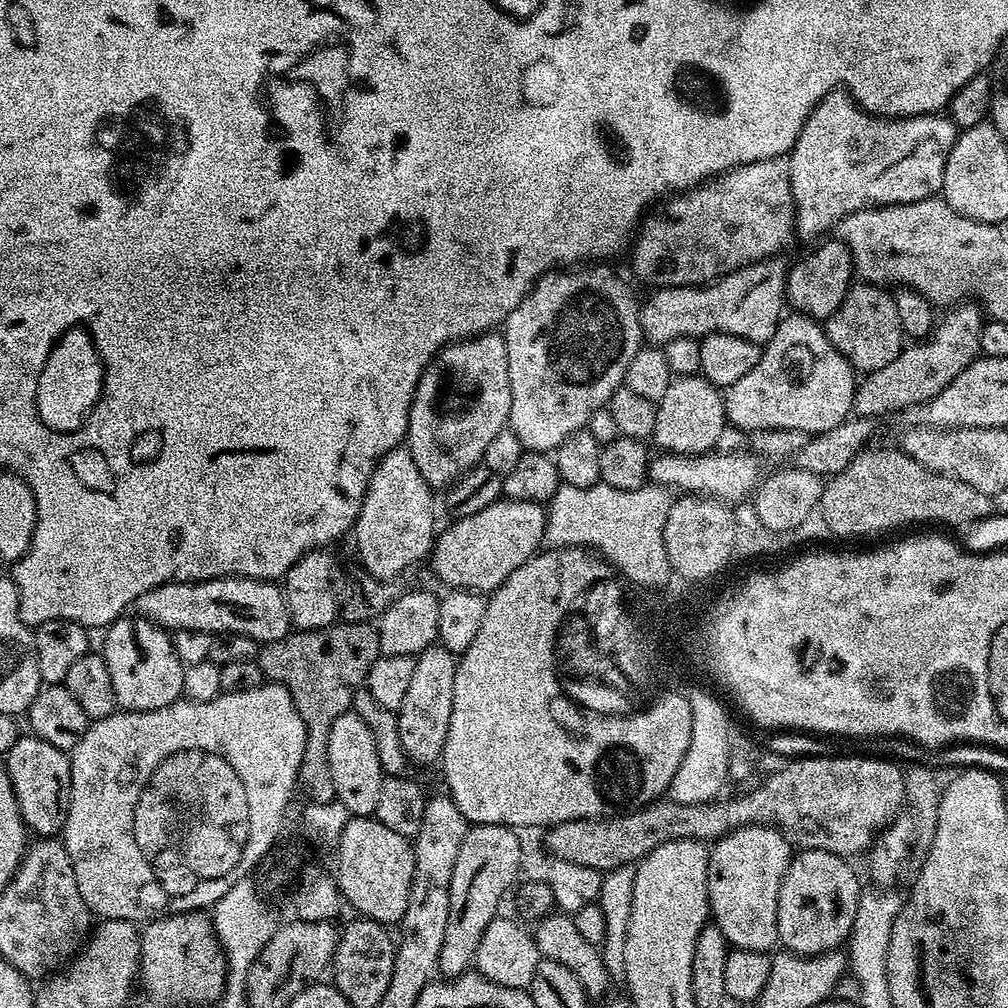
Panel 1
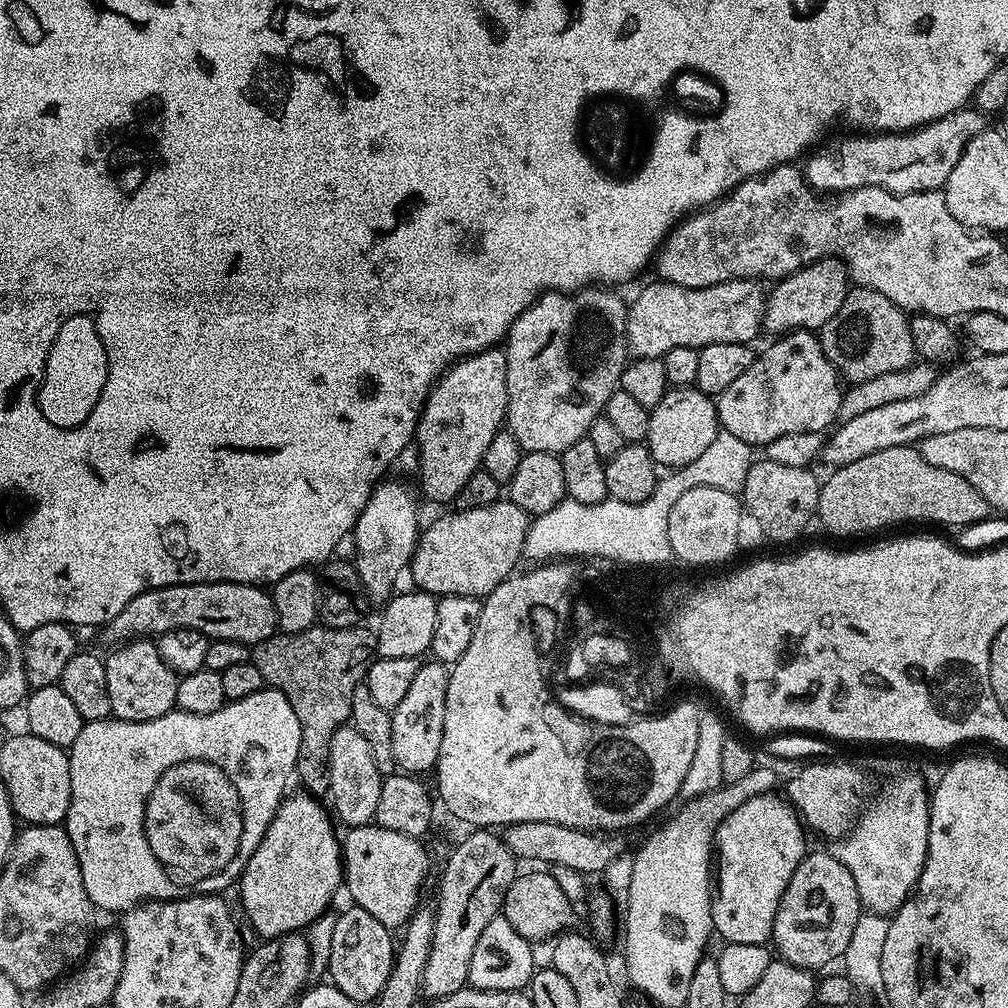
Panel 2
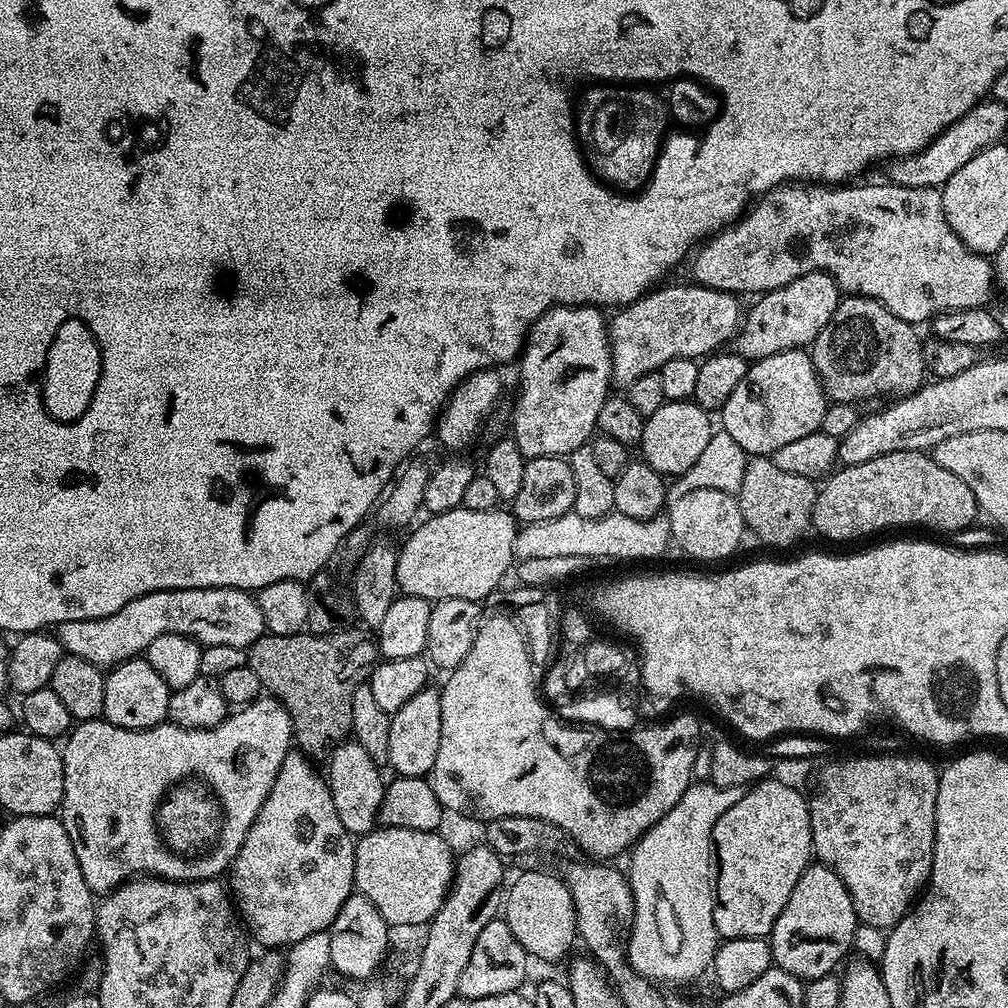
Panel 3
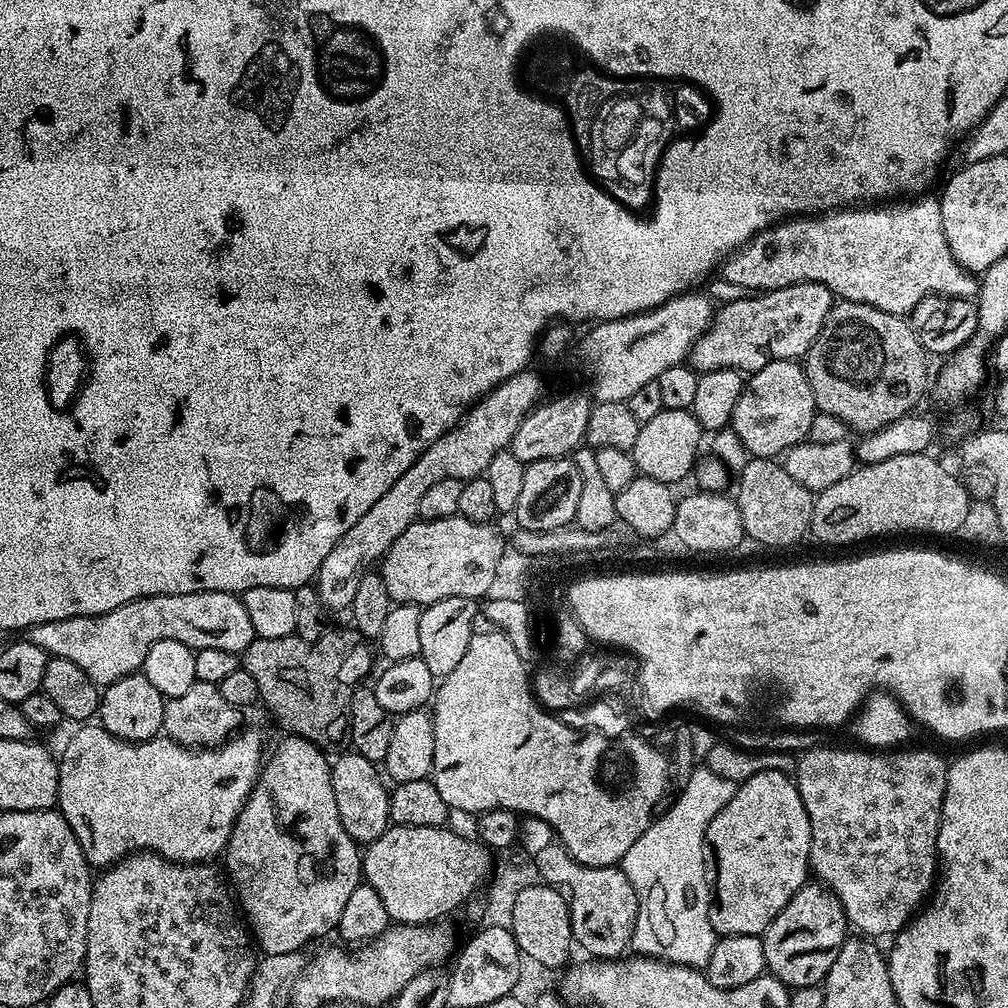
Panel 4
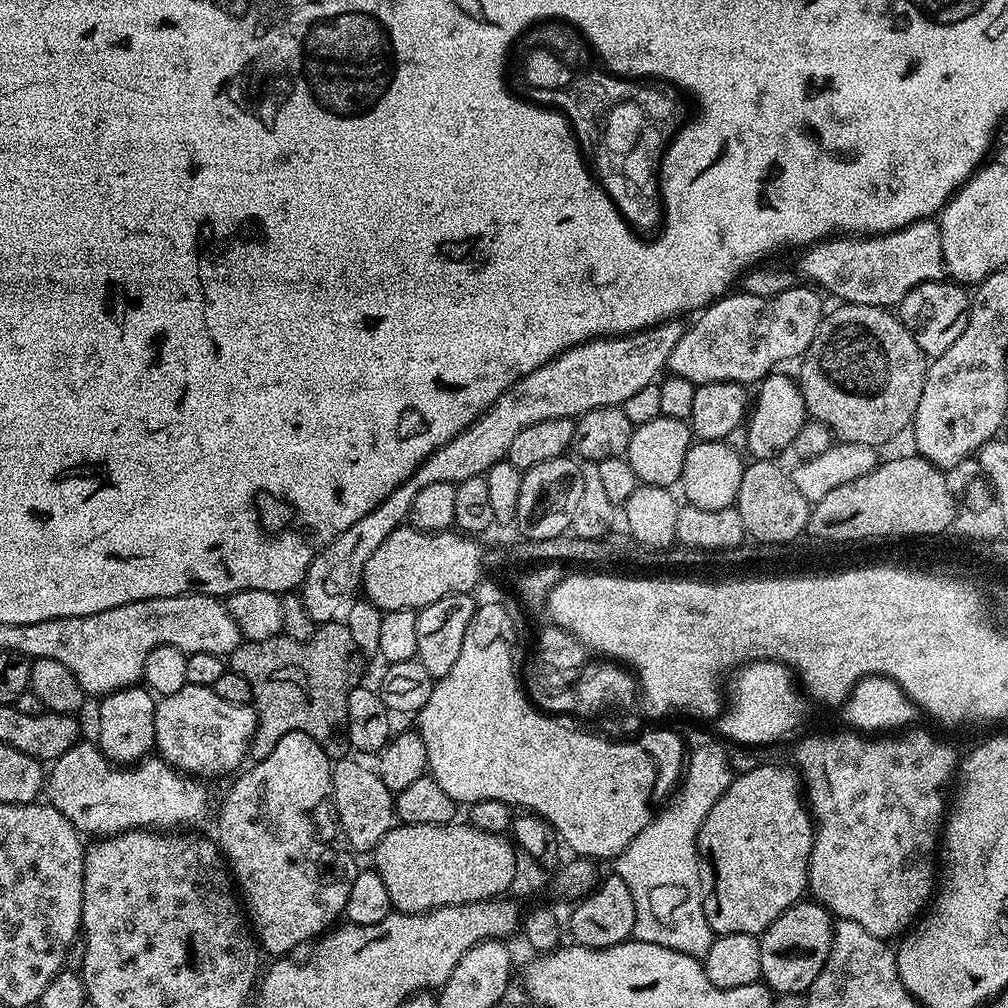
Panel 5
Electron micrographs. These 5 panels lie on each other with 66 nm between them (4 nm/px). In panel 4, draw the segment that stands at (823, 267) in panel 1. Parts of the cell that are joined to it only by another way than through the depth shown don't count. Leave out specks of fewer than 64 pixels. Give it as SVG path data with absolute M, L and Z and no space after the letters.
M802 280L798 284L791 284L773 292L761 292L749 296L752 296L749 300L732 300L721 312L719 309L712 317L712 325L705 330L702 338L698 338L698 342L694 342L686 360L697 373L732 368L735 372L751 374L762 370L762 366L775 360L799 361L807 356L810 346L814 346L834 303L829 288L809 280Z

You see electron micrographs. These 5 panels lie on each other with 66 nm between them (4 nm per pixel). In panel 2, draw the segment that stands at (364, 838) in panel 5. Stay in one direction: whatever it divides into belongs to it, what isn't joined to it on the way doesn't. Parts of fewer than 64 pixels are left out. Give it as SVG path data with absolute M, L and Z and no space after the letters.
M345 726L336 731L334 738L330 738L328 790L330 801L332 800L331 811L335 819L340 819L344 826L357 828L375 821L378 794L382 794L382 777L378 766L374 766L374 757L370 754L366 738L362 738L356 728Z

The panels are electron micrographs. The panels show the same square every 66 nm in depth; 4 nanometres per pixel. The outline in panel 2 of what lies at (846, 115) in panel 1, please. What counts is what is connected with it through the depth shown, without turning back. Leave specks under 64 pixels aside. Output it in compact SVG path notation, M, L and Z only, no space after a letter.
M965 106L957 112L946 114L929 124L923 124L911 132L881 132L879 134L860 134L857 140L844 140L832 153L820 152L807 157L808 165L803 165L804 179L809 188L820 194L839 194L853 192L856 188L881 188L901 196L911 192L935 192L943 189L950 178L950 170L958 166L962 150L979 132L985 131L985 113L972 106Z

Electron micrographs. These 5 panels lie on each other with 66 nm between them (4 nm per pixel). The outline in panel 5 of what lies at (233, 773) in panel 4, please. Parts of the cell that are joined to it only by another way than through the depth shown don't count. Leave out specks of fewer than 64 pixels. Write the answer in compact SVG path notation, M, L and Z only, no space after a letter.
M84 738L70 746L66 754L51 761L46 772L47 803L57 808L76 827L77 832L89 832L92 838L103 838L133 830L180 830L183 824L200 824L207 818L208 792L200 785L203 783L199 779L176 771L159 758L145 758L131 766L117 766L104 757L99 744L88 740Z

